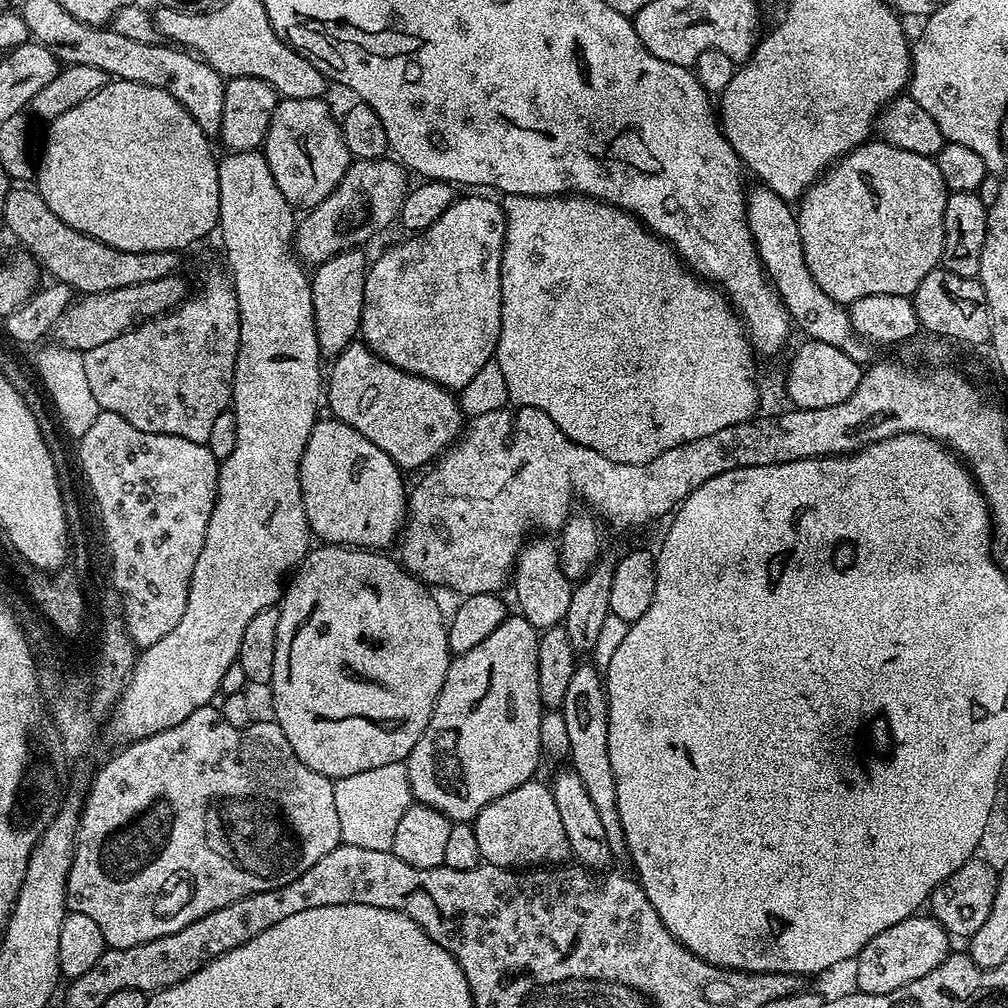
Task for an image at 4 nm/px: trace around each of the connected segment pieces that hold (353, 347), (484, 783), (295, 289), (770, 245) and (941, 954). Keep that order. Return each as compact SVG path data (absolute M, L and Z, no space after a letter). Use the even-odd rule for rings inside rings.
M362 342L349 344L334 357L331 364L332 369L326 372L326 408L332 411L329 413L346 426L358 430L362 438L370 438L378 450L386 450L401 470L423 469L431 465L445 448L451 448L456 443L465 427L466 416L460 413L460 404L449 389L386 362L375 356Z
M508 614L494 634L486 634L486 638L466 650L466 654L451 657L434 714L406 761L415 803L430 806L453 822L472 822L494 798L510 794L510 790L537 775L536 767L542 755L540 719L546 715L538 694L539 641L540 632L528 619Z
M263 151L228 152L225 157L218 164L218 233L228 255L227 271L240 311L240 345L230 405L238 422L238 443L234 454L220 464L214 510L210 526L206 526L202 554L194 562L186 614L166 638L158 638L158 642L137 655L120 699L107 717L106 729L116 746L127 746L133 740L170 730L170 726L190 718L194 710L207 707L213 694L220 691L226 670L239 657L247 623L262 610L279 605L286 577L310 551L308 515L300 489L300 459L316 425L316 411L322 408L322 357L314 330L312 282L294 251L297 217L292 217L292 205L278 190Z
M765 186L757 187L746 196L748 225L764 264L764 271L776 288L780 301L786 306L788 319L797 329L801 328L805 332L808 340L826 342L826 346L838 346L838 350L850 354L850 358L854 358L861 366L867 365L873 359L873 345L857 336L848 317L848 308L830 298L826 290L822 290L822 286L810 278L810 270L806 270L806 258L802 254L793 205L774 194L774 190Z
M917 914L890 926L890 930L882 930L874 938L870 938L867 946L861 950L854 961L856 967L856 984L859 991L866 994L890 994L890 990L898 990L898 986L906 986L906 982L914 982L914 978L922 978L922 974L930 974L950 954L950 937L946 929L930 914Z

